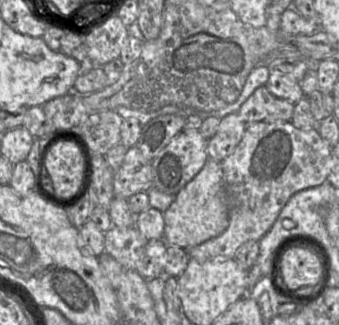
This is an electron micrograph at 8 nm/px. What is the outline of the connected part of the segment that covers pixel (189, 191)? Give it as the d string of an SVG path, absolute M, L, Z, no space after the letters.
M208 159L203 168L175 196L172 204L163 212L163 240L189 250L222 234L229 225L229 206L221 163Z

